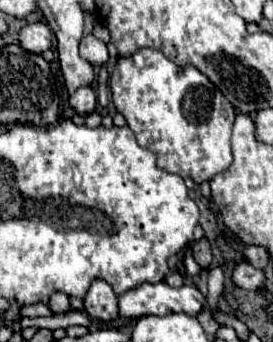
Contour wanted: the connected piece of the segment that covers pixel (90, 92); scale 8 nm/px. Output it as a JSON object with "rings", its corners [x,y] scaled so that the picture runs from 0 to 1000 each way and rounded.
{"rings":[[[293,254],[264,284],[256,284],[256,307],[278,319],[278,330],[293,336],[322,336],[352,319],[352,272],[337,254]]]}

